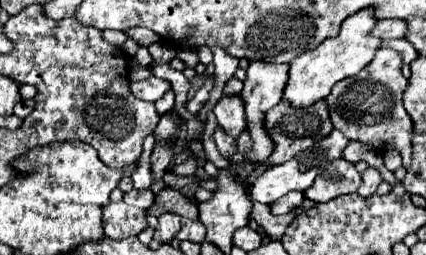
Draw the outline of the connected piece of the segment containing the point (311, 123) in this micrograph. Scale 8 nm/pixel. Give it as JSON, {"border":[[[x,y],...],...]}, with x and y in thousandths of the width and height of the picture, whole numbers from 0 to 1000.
{"border":[[[657,392],[653,416],[643,416],[624,439],[620,502],[624,502],[624,525],[634,533],[634,549],[643,557],[643,596],[620,635],[601,635],[601,651],[629,667],[648,643],[676,635],[700,596],[709,596],[709,588],[737,573],[742,557],[751,557],[765,525],[775,525],[779,478],[775,478],[775,439],[770,439],[770,416],[765,416],[765,392],[746,392],[742,408],[732,408],[723,424],[690,424],[681,400]]]}

